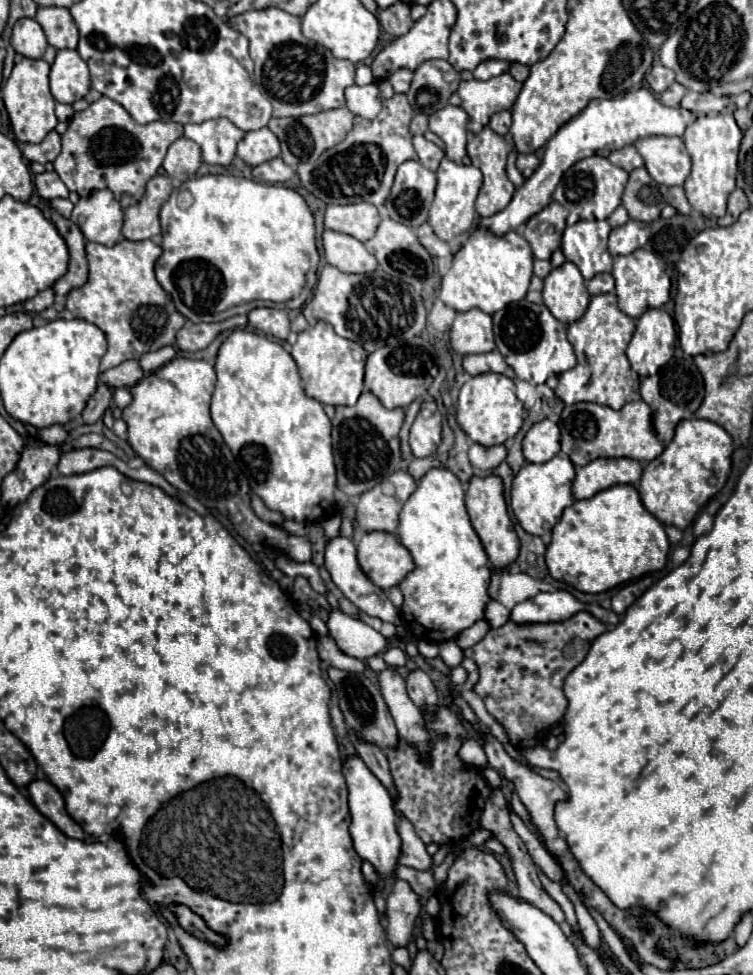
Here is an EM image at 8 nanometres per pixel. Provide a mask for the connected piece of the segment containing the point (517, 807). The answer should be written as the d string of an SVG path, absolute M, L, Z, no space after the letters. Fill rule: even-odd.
M513 794L513 798L511 798L511 808L513 808L513 812L525 822L525 826L543 842L543 836L541 836L541 832L535 828L535 824L531 824L531 816L529 816L529 812L527 812L527 808L523 806L523 802L517 798L517 794Z

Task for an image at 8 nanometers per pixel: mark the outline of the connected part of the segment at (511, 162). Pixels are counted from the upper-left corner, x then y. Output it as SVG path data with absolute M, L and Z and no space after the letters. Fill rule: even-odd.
M511 150L511 152L509 152L509 156L507 156L507 176L509 176L509 180L511 180L513 184L521 186L525 178L523 178L523 176L521 176L521 172L515 168L515 158L517 158L517 152L515 152L515 150Z

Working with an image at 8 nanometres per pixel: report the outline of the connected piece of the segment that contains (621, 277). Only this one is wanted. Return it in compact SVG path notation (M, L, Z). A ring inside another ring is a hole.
M645 248L635 250L627 256L617 256L613 262L613 278L615 278L619 308L631 318L639 318L649 308L661 308L669 300L671 280L665 272L665 262L655 252L649 252Z

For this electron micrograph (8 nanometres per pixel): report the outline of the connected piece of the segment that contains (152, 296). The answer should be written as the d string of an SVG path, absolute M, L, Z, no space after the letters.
M121 240L115 246L103 246L95 242L87 242L87 260L89 260L89 280L81 286L75 288L67 294L67 304L65 308L75 314L75 318L87 320L101 328L107 336L107 354L101 358L101 372L119 366L125 360L139 360L147 352L161 350L163 346L173 346L175 344L175 334L179 328L185 326L185 316L179 314L173 306L171 296L159 286L155 280L153 266L157 258L161 256L161 246L157 246L151 240L143 242L131 242L131 240Z

